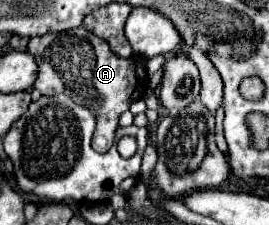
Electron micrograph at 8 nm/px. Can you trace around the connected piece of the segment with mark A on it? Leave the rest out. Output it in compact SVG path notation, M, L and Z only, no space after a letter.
M85 26L59 32L35 36L27 46L29 54L35 56L39 64L35 88L45 94L65 94L77 104L87 106L97 112L97 130L93 134L93 150L107 152L115 144L115 130L119 128L119 116L129 110L133 100L139 100L147 92L147 70L145 60L139 56L121 58L111 52L109 44L95 36Z

